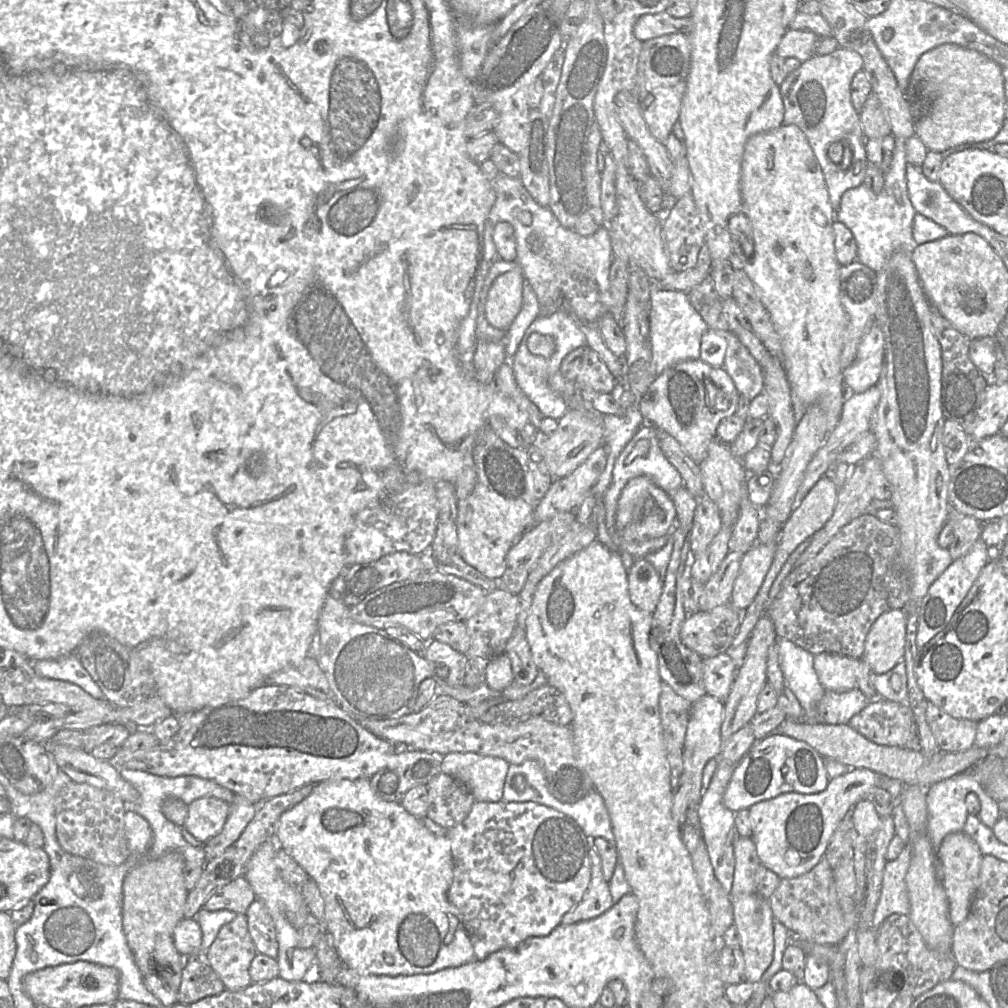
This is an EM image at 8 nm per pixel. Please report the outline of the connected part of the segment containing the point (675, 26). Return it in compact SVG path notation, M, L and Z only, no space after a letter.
M663 11L657 14L644 14L633 26L634 36L641 42L666 34L682 33L689 35L693 26L691 17L675 18Z

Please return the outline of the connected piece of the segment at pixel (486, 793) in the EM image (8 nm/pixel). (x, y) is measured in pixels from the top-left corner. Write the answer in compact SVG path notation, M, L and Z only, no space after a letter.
M452 752L444 755L441 771L467 785L476 802L499 802L503 797L509 765L502 758Z

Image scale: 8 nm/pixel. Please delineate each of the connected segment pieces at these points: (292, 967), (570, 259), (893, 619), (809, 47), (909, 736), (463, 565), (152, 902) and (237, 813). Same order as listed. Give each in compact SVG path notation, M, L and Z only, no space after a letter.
M270 839L259 846L249 860L244 877L251 885L256 899L259 899L267 908L276 929L278 941L278 956L276 961L279 967L279 976L289 982L299 982L308 979L316 967L316 949L298 947L301 930L311 921L307 905L299 888L284 882L278 874L274 858L278 844Z
M499 173L491 180L491 185L496 192L496 200L485 223L482 262L498 257L493 229L498 222L507 222L515 234L517 258L514 262L520 265L524 279L536 294L540 315L552 315L564 307L562 280L574 278L593 278L599 286L600 301L605 312L613 313L609 274L614 255L608 229L600 226L593 235L584 237L564 228L549 207L539 205L531 197L520 177Z
M893 609L880 615L871 626L862 659L873 673L884 674L904 660L907 614Z
M788 29L778 44L776 53L782 58L797 58L805 62L815 54L819 36L811 31Z
M878 696L872 699L872 702L861 712L853 716L848 725L878 745L919 750L917 724L913 711L907 702L893 702Z
M447 481L435 483L438 500L437 528L431 544L431 556L435 561L437 570L444 574L450 574L467 580L481 587L486 593L491 593L499 587L498 580L486 577L473 566L469 565L461 556L459 550L458 527L457 527L457 497L455 484Z
M170 851L155 860L143 858L128 872L123 883L122 923L126 940L147 989L160 1000L164 1007L178 1002L178 991L186 960L173 943L173 931L184 919L184 906L189 892L184 884L184 869L184 856L178 851Z
M239 795L233 796L233 802L229 806L230 812L222 830L203 844L206 862L217 858L232 845L257 811L256 804Z

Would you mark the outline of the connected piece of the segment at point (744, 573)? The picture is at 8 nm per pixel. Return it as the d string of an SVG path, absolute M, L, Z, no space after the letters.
M777 541L756 543L744 554L732 592L733 607L744 611L753 603L771 567L776 547Z

